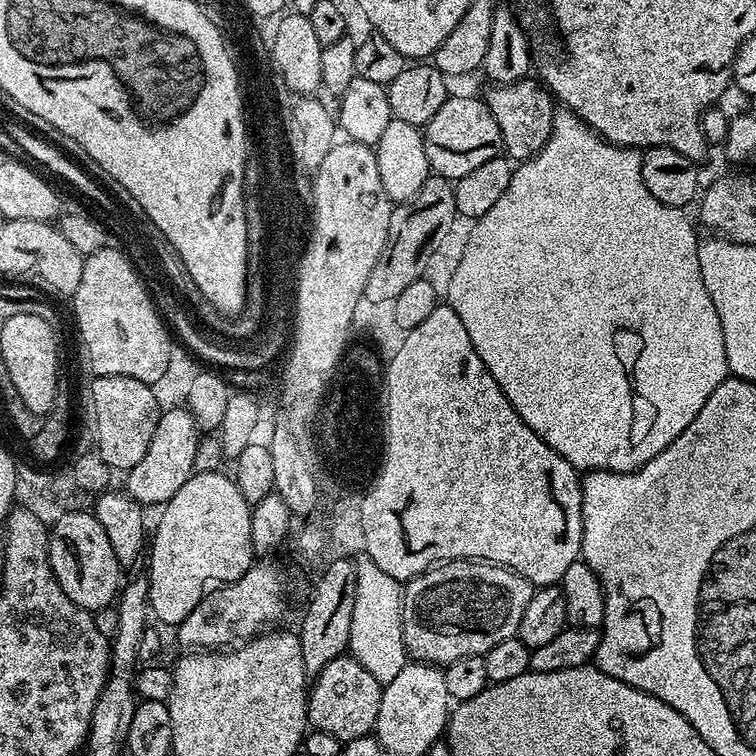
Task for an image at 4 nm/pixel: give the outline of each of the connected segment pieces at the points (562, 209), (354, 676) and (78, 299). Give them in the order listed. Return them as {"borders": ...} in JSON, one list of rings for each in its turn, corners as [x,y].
{"borders":[[[[556,110],[552,118],[552,133],[546,146],[542,146],[538,155],[531,156],[528,160],[517,163],[513,167],[510,186],[506,186],[506,194],[502,194],[502,198],[498,198],[498,202],[494,202],[494,206],[490,206],[490,210],[486,210],[486,214],[482,214],[471,225],[472,233],[469,234],[468,241],[465,242],[464,249],[460,252],[460,261],[457,262],[456,269],[453,270],[452,277],[448,280],[447,307],[452,308],[454,314],[462,318],[462,326],[466,326],[466,334],[470,334],[470,342],[474,350],[478,350],[478,358],[482,358],[486,370],[490,370],[494,382],[498,382],[502,394],[506,394],[510,406],[514,406],[522,422],[526,422],[526,426],[530,426],[530,430],[534,430],[534,434],[538,434],[538,438],[542,438],[546,446],[550,446],[562,458],[566,458],[566,462],[570,462],[577,470],[583,470],[585,473],[635,472],[637,468],[650,462],[654,454],[662,454],[662,450],[666,450],[666,446],[670,446],[670,442],[674,442],[674,438],[678,438],[678,434],[682,434],[682,430],[686,430],[686,426],[694,422],[698,410],[706,406],[706,398],[710,398],[710,394],[714,394],[714,390],[718,390],[721,382],[729,379],[730,376],[726,362],[726,342],[722,338],[722,322],[718,322],[718,310],[714,310],[714,302],[710,302],[710,294],[702,282],[702,269],[698,266],[698,250],[696,249],[698,235],[696,236],[695,230],[692,229],[692,220],[687,216],[689,213],[685,209],[666,206],[658,202],[658,198],[654,198],[650,190],[646,190],[646,182],[642,182],[643,161],[644,157],[637,149],[621,148],[619,144],[612,144],[603,136],[598,135],[586,122],[579,120],[573,112]]],[[[351,654],[334,658],[326,670],[311,681],[308,694],[308,722],[317,732],[334,734],[342,742],[369,735],[376,727],[382,685]]],[[[105,246],[87,257],[82,270],[82,282],[78,282],[78,290],[71,297],[70,304],[76,311],[76,324],[80,327],[80,340],[84,343],[84,356],[92,367],[92,376],[138,378],[138,382],[159,385],[159,380],[168,372],[174,340],[149,290],[147,292],[144,289],[139,274],[132,269],[131,262],[122,253],[115,252],[112,246]]]]}

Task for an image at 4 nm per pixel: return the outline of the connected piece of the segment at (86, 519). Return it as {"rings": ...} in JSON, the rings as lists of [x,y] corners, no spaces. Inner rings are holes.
{"rings":[[[61,511],[61,516],[56,521],[51,521],[48,534],[48,557],[50,566],[54,570],[54,578],[58,578],[58,586],[66,590],[66,598],[78,606],[87,608],[89,612],[99,613],[99,608],[104,608],[117,599],[122,587],[122,569],[118,558],[114,558],[114,550],[110,550],[110,538],[106,538],[106,530],[98,522],[98,518],[91,511]]]}

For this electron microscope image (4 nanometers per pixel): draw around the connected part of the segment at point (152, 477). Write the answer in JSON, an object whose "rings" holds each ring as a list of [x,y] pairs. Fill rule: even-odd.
{"rings":[[[165,407],[158,418],[158,426],[154,430],[154,438],[150,438],[150,446],[142,462],[138,466],[127,469],[128,476],[122,484],[123,491],[132,496],[141,506],[167,504],[182,486],[194,474],[194,450],[198,439],[198,425],[187,407],[180,408]]]}

